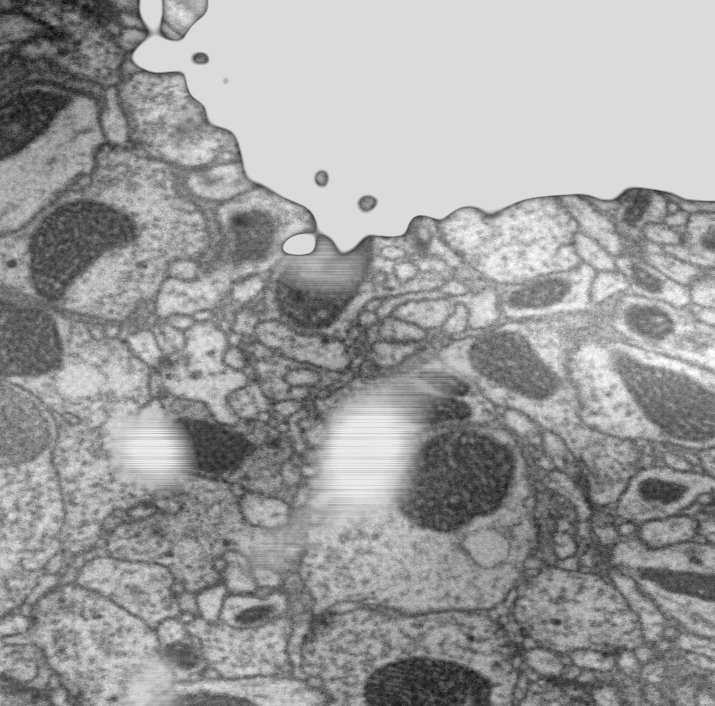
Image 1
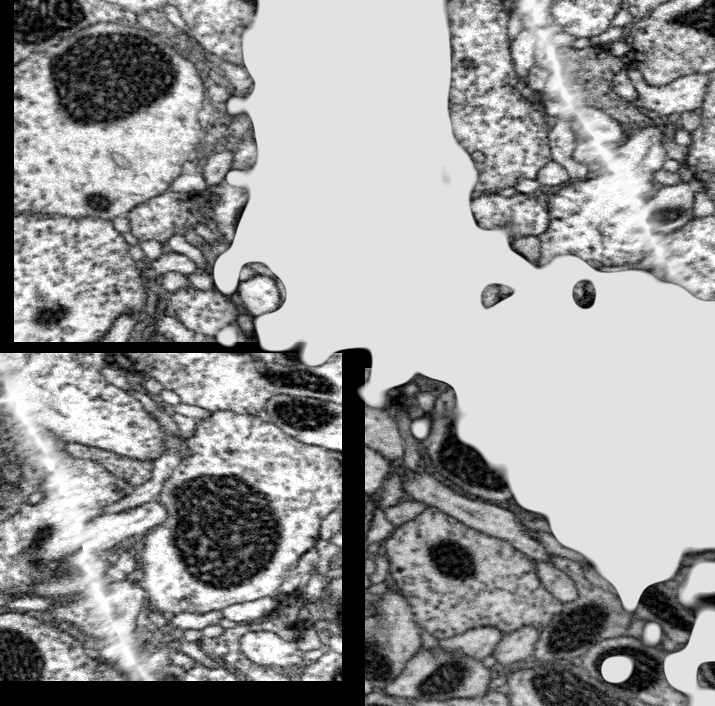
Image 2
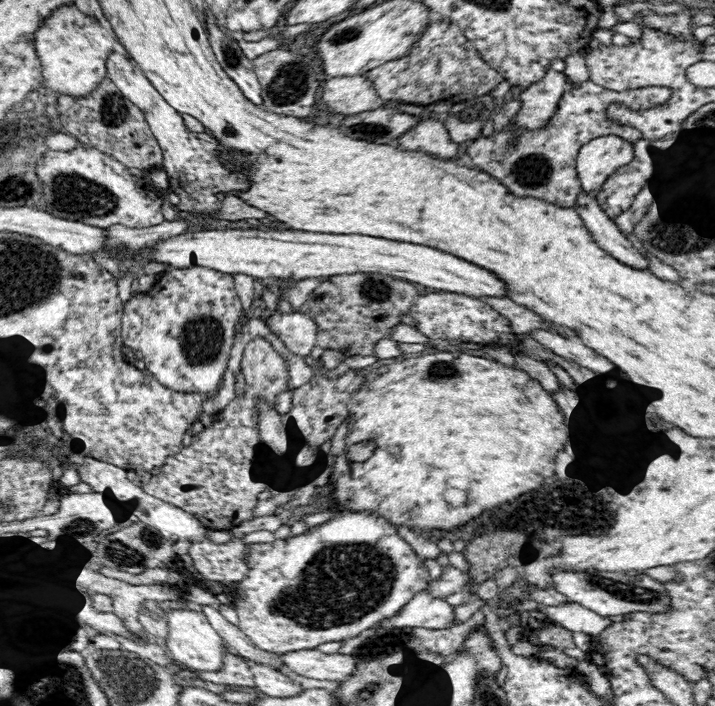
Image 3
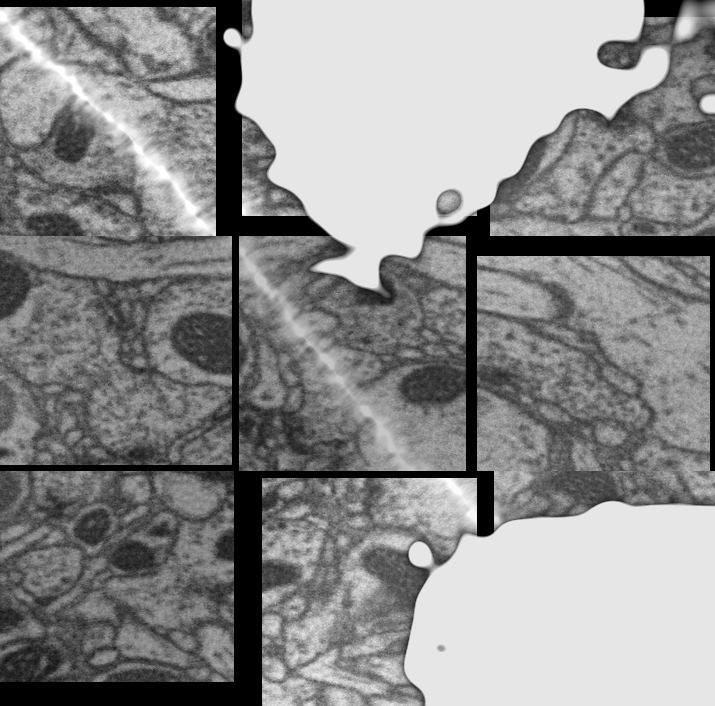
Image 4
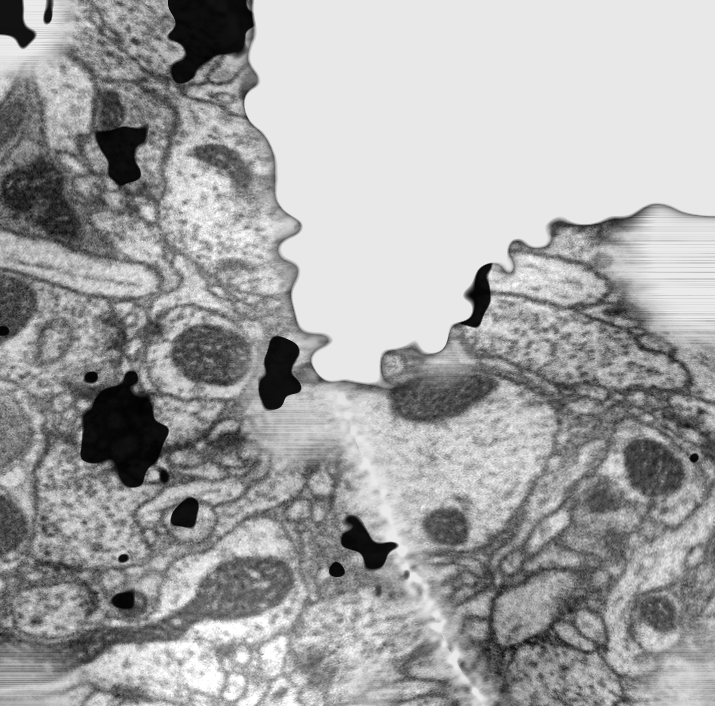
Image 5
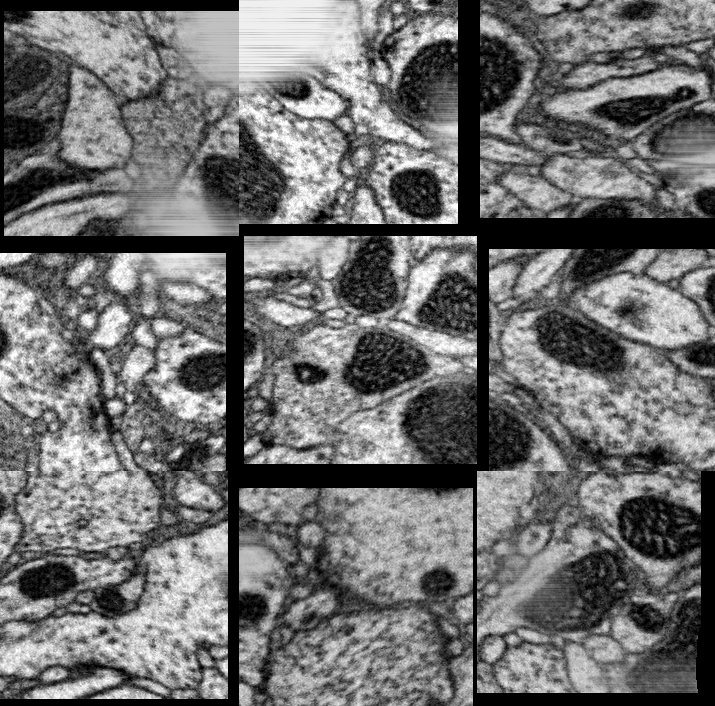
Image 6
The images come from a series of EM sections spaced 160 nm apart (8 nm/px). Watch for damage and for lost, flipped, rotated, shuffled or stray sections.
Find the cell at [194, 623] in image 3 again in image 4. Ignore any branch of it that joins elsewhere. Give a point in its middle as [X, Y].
[280, 704]

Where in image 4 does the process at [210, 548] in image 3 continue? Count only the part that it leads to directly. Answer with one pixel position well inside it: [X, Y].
[283, 555]

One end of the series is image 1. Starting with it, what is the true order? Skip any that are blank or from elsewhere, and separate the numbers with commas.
1, 2, 6, 5, 4, 3

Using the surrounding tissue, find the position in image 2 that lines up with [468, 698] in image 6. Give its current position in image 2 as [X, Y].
[129, 304]

